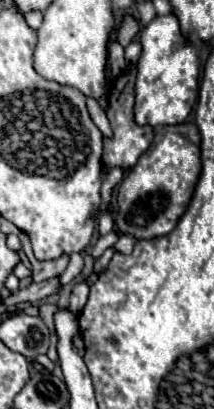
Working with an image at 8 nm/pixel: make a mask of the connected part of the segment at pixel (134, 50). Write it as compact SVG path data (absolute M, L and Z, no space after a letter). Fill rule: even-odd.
M135 39L129 47L125 47L125 59L127 59L127 63L137 65L139 57L141 57L141 43Z

